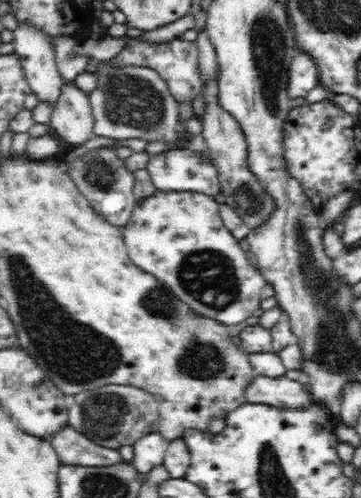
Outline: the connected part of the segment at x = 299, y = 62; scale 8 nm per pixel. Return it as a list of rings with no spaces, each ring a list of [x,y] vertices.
[[[299,54],[290,65],[288,93],[290,97],[306,97],[308,91],[320,86],[316,63],[306,54]]]

